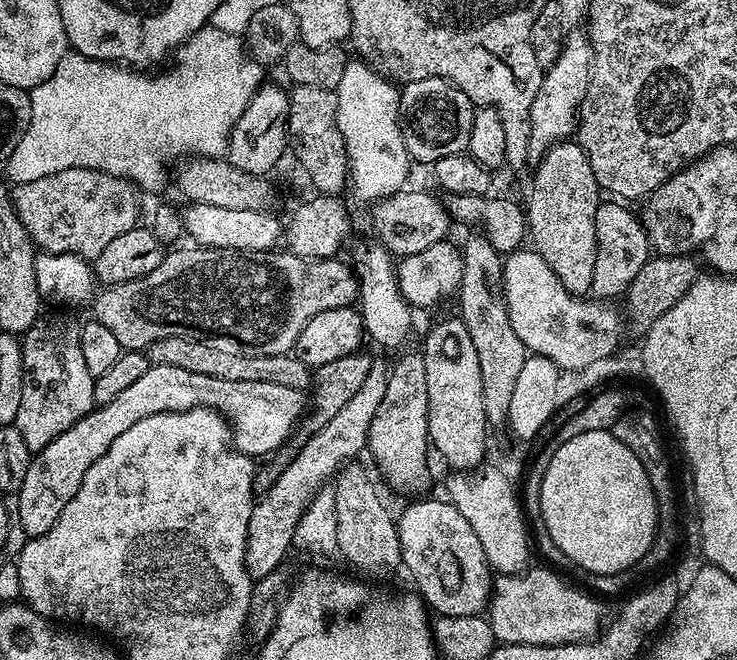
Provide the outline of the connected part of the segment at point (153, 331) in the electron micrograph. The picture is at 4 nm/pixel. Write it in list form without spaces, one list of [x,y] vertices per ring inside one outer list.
[[[187,247],[172,250],[177,252],[169,251],[164,261],[150,270],[150,274],[125,284],[107,285],[104,293],[101,291],[95,297],[91,315],[113,332],[121,349],[147,350],[151,344],[167,336],[199,334],[229,336],[245,348],[262,354],[291,353],[298,342],[298,334],[306,330],[306,322],[310,322],[310,318],[322,314],[322,310],[355,305],[360,294],[357,273],[353,269],[351,272],[340,258],[310,260],[287,250],[235,252],[221,248]]]

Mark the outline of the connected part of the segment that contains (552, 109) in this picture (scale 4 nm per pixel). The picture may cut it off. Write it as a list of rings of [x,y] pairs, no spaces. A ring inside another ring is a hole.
[[[573,30],[564,39],[562,54],[558,62],[549,67],[542,78],[542,86],[538,86],[538,98],[534,98],[534,106],[530,108],[530,150],[528,159],[539,162],[555,144],[567,141],[568,136],[577,131],[580,123],[580,107],[586,98],[586,90],[592,77],[594,50],[587,31]]]

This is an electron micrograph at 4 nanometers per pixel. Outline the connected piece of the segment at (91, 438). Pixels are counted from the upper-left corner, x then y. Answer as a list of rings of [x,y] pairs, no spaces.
[[[154,364],[148,367],[146,374],[138,378],[138,382],[131,384],[114,402],[93,407],[66,434],[58,434],[50,446],[46,446],[40,452],[35,453],[29,462],[29,469],[26,470],[26,478],[22,481],[22,486],[15,493],[14,516],[20,522],[25,537],[41,536],[58,522],[58,514],[66,510],[66,502],[78,494],[78,486],[82,486],[82,478],[86,478],[86,470],[114,446],[114,441],[126,434],[134,422],[142,422],[142,418],[153,416],[159,412],[185,412],[191,408],[213,408],[215,412],[223,414],[230,421],[230,431],[232,434],[232,447],[235,451],[241,452],[244,456],[259,458],[267,452],[276,452],[295,433],[302,417],[306,412],[306,396],[301,389],[290,386],[278,386],[275,382],[230,382],[226,378],[210,378],[206,374],[194,374],[194,370],[181,370],[178,366],[162,366]]]

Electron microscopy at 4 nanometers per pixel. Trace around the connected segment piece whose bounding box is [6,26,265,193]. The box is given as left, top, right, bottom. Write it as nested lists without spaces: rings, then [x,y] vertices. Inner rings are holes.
[[[211,26],[200,28],[184,41],[176,49],[171,64],[169,72],[148,76],[152,74],[106,60],[86,58],[80,52],[69,50],[62,62],[58,62],[58,70],[54,70],[46,82],[31,89],[30,126],[6,162],[7,179],[13,185],[25,184],[62,170],[89,168],[121,176],[145,193],[160,192],[168,180],[168,163],[171,160],[179,156],[223,157],[242,110],[246,110],[254,94],[265,83],[265,69],[249,56],[245,41],[240,36],[226,34],[226,30]]]

